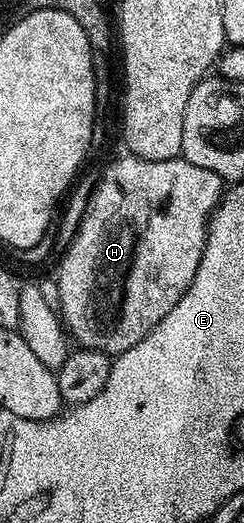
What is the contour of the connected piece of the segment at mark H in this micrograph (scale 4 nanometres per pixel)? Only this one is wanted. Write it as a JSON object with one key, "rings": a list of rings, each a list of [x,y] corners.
{"rings":[[[132,154],[124,155],[106,166],[105,173],[98,178],[97,185],[94,186],[93,193],[89,196],[89,205],[86,206],[85,213],[82,214],[81,221],[77,224],[77,233],[74,234],[73,241],[66,246],[65,253],[61,256],[61,265],[57,268],[57,300],[55,296],[55,304],[59,309],[61,323],[66,333],[80,347],[108,352],[113,358],[117,357],[120,352],[131,350],[135,342],[143,342],[143,338],[151,334],[153,327],[163,322],[163,318],[167,318],[171,310],[175,310],[179,298],[187,294],[195,278],[195,270],[199,270],[199,262],[203,258],[205,239],[209,233],[209,218],[221,203],[223,195],[223,181],[219,174],[215,174],[215,170],[203,170],[203,166],[195,166],[195,162],[187,162],[184,158],[144,160]]]}

